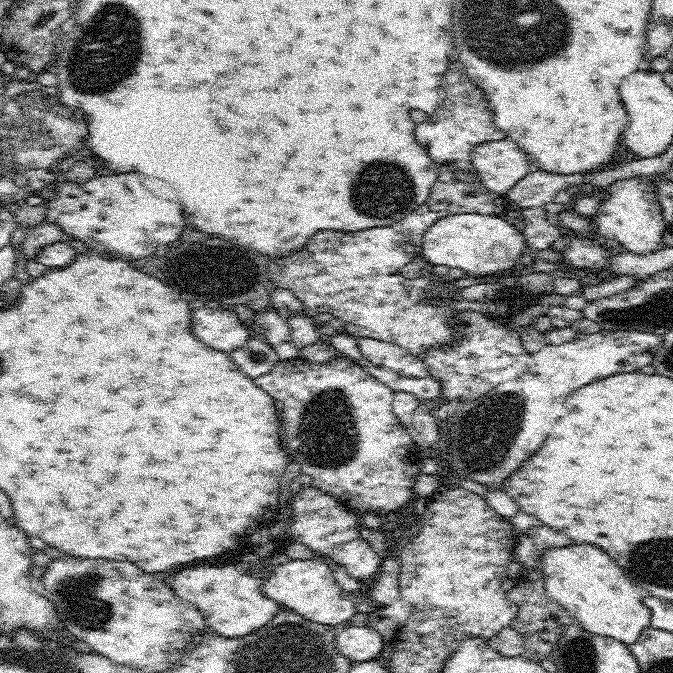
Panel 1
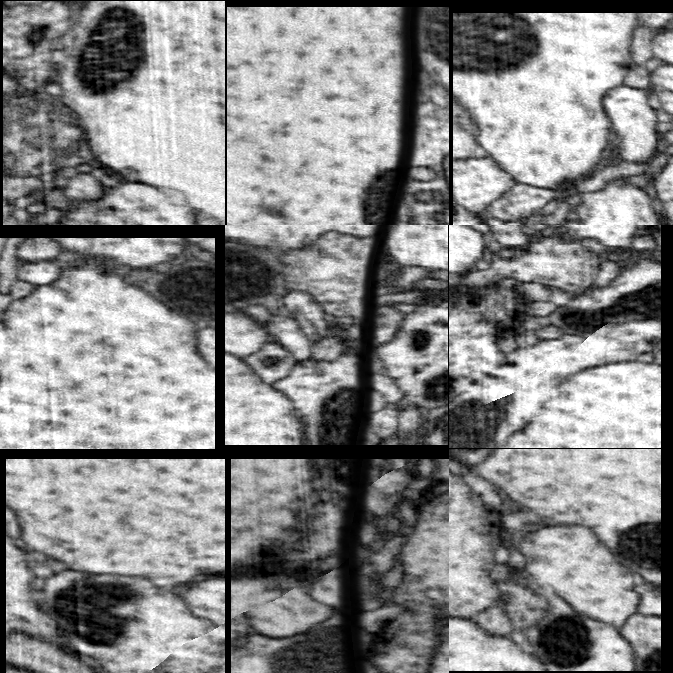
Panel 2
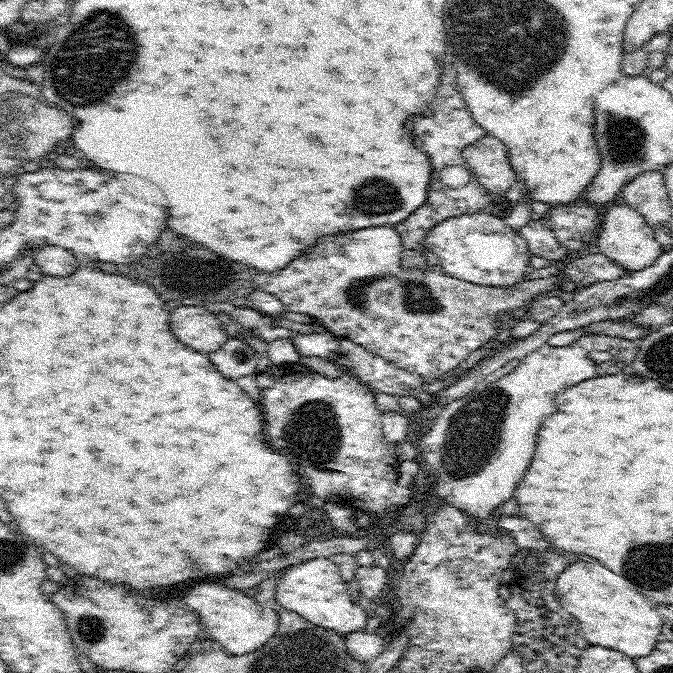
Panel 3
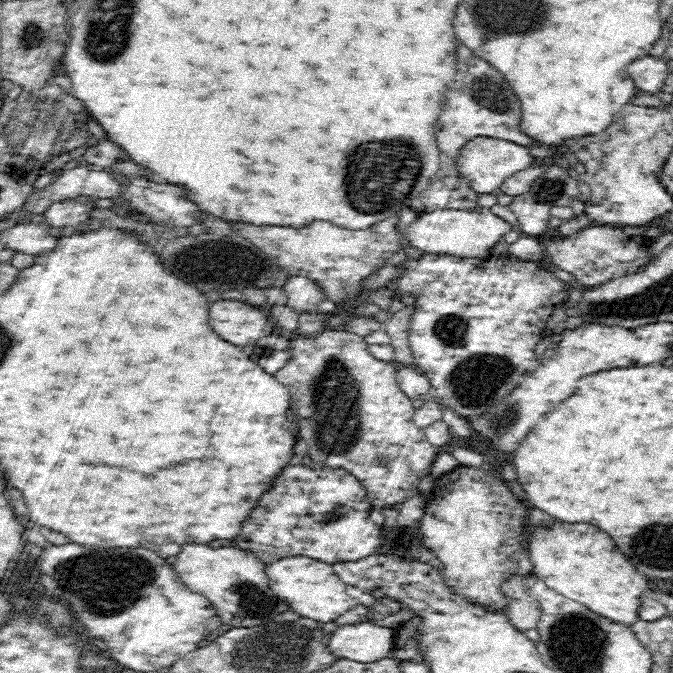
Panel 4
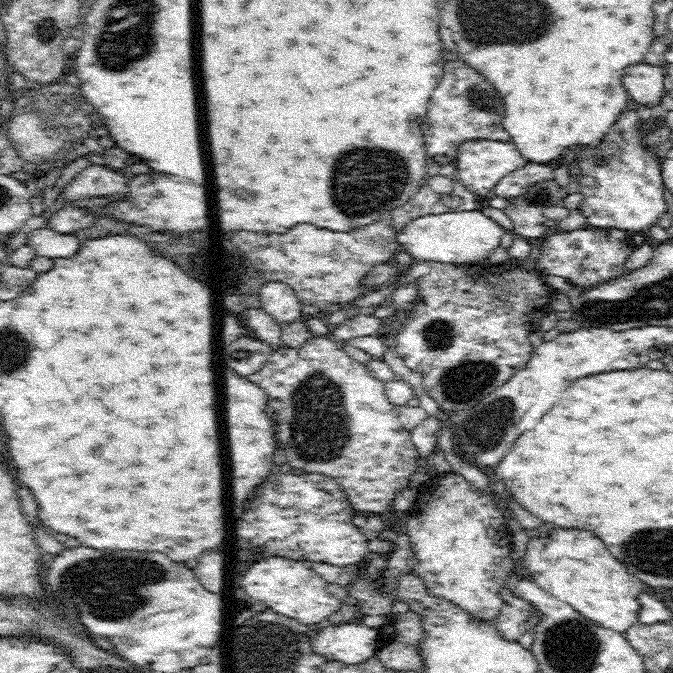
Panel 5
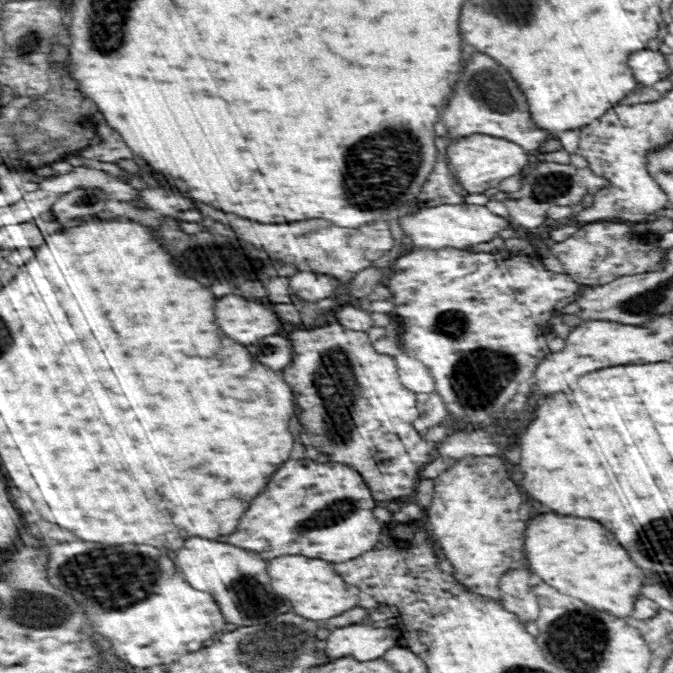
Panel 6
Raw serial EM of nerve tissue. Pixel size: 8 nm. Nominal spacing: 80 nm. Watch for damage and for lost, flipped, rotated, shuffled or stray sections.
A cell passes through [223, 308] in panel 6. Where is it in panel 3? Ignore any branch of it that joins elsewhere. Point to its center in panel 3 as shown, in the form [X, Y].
[196, 327]

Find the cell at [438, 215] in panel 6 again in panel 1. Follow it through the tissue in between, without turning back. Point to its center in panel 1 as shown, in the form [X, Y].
[487, 246]

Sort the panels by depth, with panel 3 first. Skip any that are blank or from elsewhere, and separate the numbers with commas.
3, 1, 2, 5, 4, 6

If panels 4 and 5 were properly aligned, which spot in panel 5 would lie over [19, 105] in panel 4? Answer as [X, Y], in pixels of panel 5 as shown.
[31, 104]

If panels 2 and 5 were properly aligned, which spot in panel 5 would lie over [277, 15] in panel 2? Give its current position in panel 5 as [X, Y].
[242, 0]

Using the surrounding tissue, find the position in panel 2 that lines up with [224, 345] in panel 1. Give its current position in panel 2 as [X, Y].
[234, 351]

